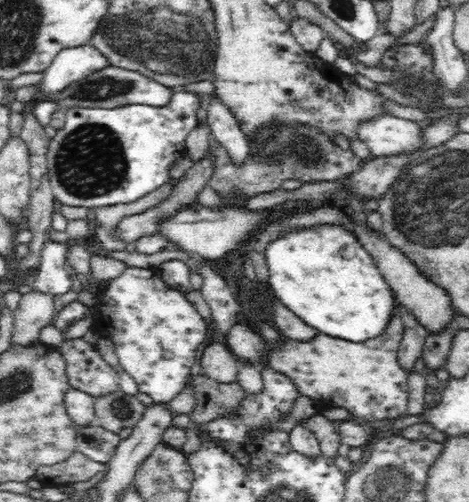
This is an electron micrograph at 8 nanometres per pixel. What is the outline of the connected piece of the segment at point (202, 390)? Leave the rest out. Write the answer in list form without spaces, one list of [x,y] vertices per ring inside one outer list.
[[[202,372],[190,374],[185,388],[192,388],[194,394],[194,407],[187,414],[194,426],[221,419],[235,411],[247,394],[237,382],[221,383]]]

